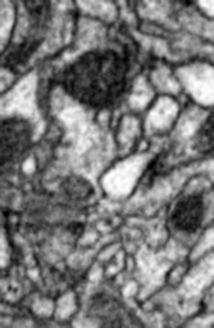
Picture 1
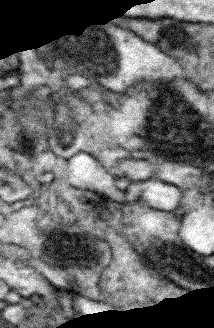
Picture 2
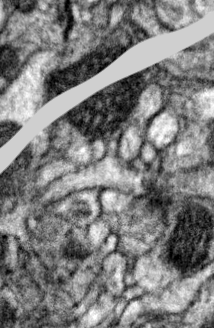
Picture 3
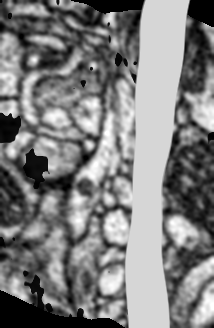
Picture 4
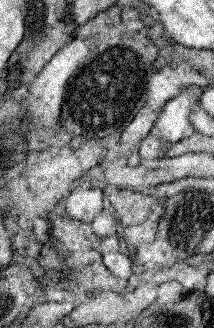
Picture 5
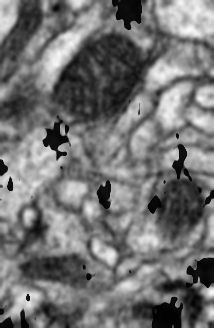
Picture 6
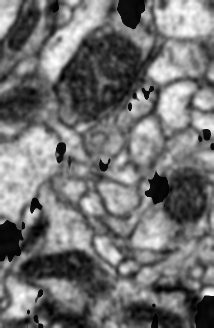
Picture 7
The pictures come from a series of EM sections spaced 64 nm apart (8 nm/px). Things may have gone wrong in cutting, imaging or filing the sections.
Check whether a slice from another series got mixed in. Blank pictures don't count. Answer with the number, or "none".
none

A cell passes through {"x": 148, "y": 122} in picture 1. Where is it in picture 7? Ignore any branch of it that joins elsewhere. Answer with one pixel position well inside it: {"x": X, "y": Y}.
{"x": 174, "y": 103}

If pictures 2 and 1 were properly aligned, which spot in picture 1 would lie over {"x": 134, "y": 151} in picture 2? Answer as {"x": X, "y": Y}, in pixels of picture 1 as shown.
{"x": 110, "y": 124}

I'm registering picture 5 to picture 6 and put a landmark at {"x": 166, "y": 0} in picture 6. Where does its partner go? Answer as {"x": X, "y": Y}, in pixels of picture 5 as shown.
{"x": 171, "y": 8}

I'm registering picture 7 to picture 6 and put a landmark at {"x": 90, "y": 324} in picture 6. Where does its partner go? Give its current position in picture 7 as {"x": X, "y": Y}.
{"x": 97, "y": 321}

